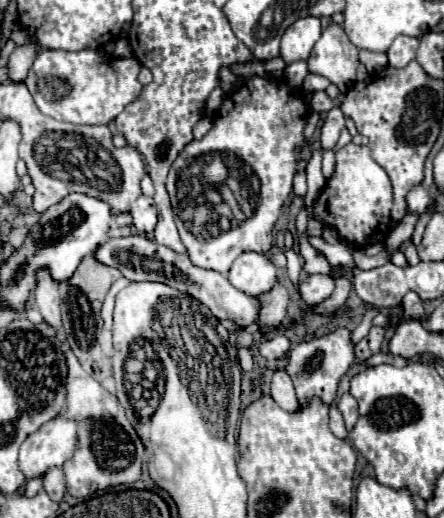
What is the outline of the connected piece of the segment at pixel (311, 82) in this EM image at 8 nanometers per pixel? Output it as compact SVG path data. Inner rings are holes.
M308 75L304 79L304 89L308 89L308 91L324 91L328 85L330 85L330 81L320 75Z

